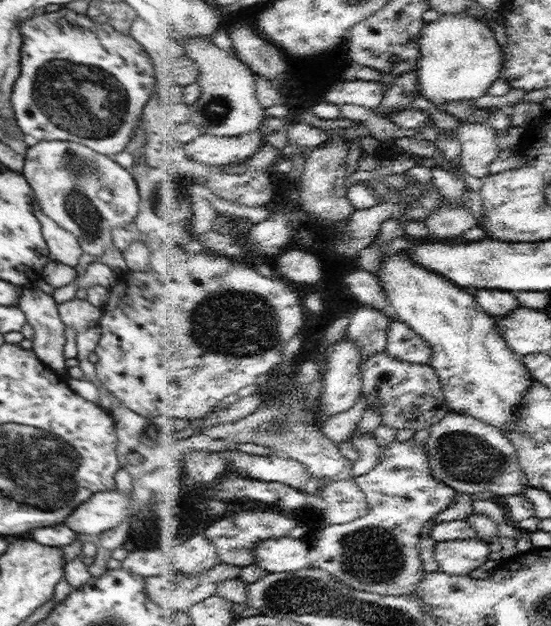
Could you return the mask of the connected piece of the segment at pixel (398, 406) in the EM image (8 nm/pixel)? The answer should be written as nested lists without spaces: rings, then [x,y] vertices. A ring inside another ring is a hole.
[[[381,351],[365,359],[362,364],[364,393],[371,407],[381,407],[383,424],[399,430],[413,428],[430,430],[451,412],[444,394],[442,378],[433,364],[413,363],[397,358],[388,351]]]

